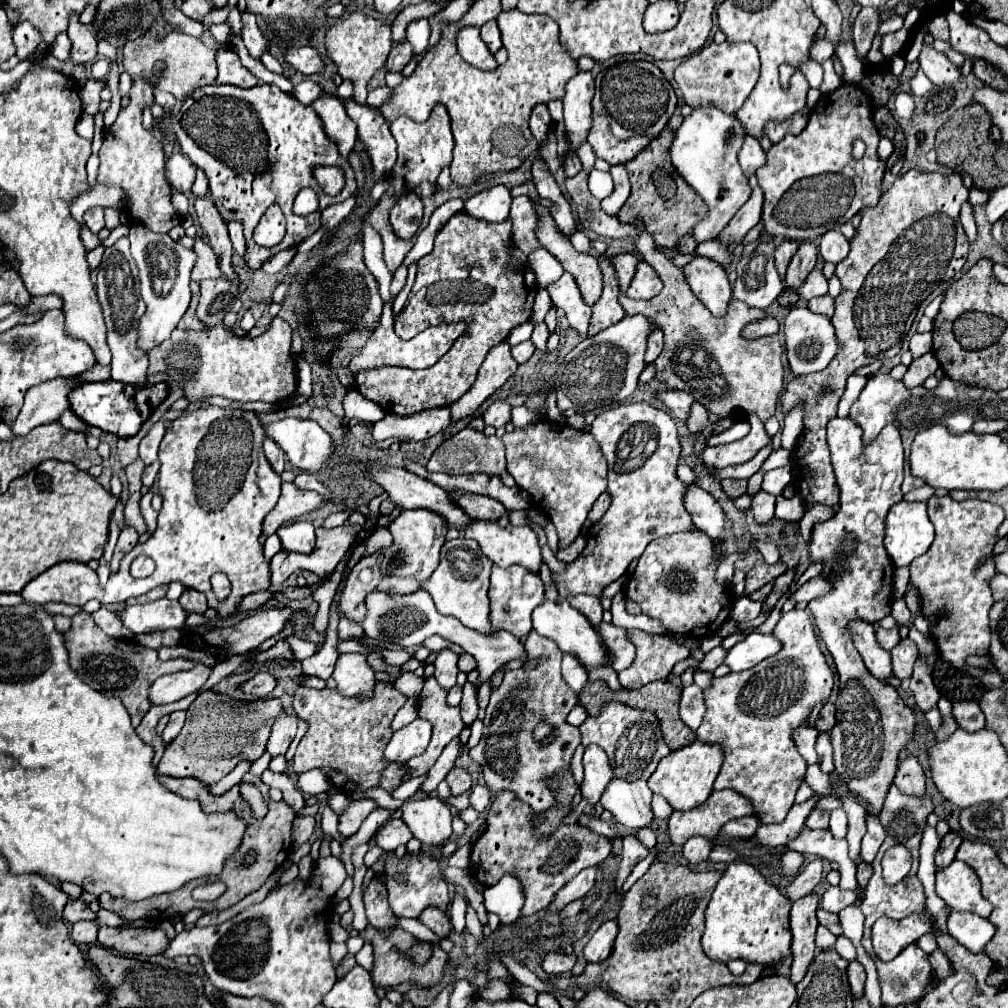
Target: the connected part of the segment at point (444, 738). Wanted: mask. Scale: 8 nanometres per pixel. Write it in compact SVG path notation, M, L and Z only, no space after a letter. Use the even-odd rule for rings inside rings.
M433 677L425 679L423 691L417 697L417 715L433 725L433 737L423 755L407 761L411 777L427 775L427 771L435 765L445 745L461 733L463 721L459 711L459 707L447 705L447 691L439 687L439 683Z

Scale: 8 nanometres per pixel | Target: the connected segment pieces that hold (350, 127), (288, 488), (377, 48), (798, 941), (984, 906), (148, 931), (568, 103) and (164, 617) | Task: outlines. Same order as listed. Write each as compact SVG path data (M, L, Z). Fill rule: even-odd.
M323 93L315 103L311 103L311 107L319 113L325 125L325 133L337 143L339 153L347 157L349 151L355 147L357 127L347 115L345 103L333 93Z
M282 483L281 497L275 509L265 517L263 521L263 531L265 535L273 535L283 523L297 519L303 513L309 513L317 509L323 503L321 495L315 491L303 491L297 489L295 483Z
M349 11L333 27L327 29L325 47L327 47L327 57L337 65L339 75L343 79L353 81L355 101L365 103L365 99L367 99L367 81L369 81L371 73L375 73L385 63L385 55L391 47L391 27L381 19L365 15L363 11Z
M809 893L803 899L793 903L791 909L791 933L793 933L793 969L791 969L791 983L799 983L803 973L807 973L807 965L815 957L815 929L817 929L817 915L819 897L817 893Z
M953 861L943 873L937 873L937 895L947 903L949 909L971 911L981 917L989 917L993 913L993 905L987 903L981 895L981 883L975 871L963 863Z
M99 927L97 941L113 949L121 955L161 955L169 947L169 939L163 929L153 929L153 927L123 927L123 929L113 929L113 927Z
M589 71L577 73L565 87L563 109L565 109L565 129L569 135L571 149L577 151L591 131L591 99L595 95L593 75Z
M167 597L145 605L127 605L119 615L123 625L135 635L171 627L181 629L185 625L185 617L187 613L181 609L179 601L171 601Z

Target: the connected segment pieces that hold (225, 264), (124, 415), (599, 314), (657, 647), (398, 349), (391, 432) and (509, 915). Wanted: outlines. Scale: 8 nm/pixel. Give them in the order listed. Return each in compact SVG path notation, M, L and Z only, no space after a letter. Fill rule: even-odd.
M209 193L195 201L195 213L197 213L203 233L209 237L209 245L213 247L213 253L219 257L219 269L231 283L239 285L239 275L235 273L235 269L231 265L233 247L227 237L227 223L221 219L219 211L215 209L215 203L209 197Z
M103 381L103 383L81 383L77 385L71 395L69 403L73 413L87 425L99 427L105 433L113 433L117 437L133 437L147 417L153 411L153 405L159 405L167 397L167 387L159 385L145 385L143 389L131 389L131 385L123 385L119 381Z
M601 259L599 267L603 271L603 295L601 299L593 305L593 315L591 315L591 323L589 323L589 335L597 335L599 331L619 323L625 317L623 307L619 305L617 297L619 297L619 285L615 281L615 271L611 269L609 259Z
M639 629L627 631L629 641L635 645L637 655L629 669L619 671L619 683L627 689L643 687L659 677L667 677L673 671L673 665L689 657L689 649L671 641L669 637L647 635Z
M401 265L393 275L391 301L383 305L379 325L373 329L365 347L349 363L349 369L353 371L353 375L357 373L357 369L367 369L367 367L371 369L371 367L377 367L377 365L399 365L399 367L411 367L411 369L427 369L427 367L435 365L451 349L455 339L461 337L467 331L467 321L457 321L457 323L443 323L443 325L437 325L437 327L429 327L411 341L403 341L401 337L397 337L395 331L393 331L393 301L395 301L397 293L403 289L405 279L407 279L407 267Z
M425 409L423 413L409 415L409 417L395 417L385 415L373 427L373 439L385 441L389 437L404 437L410 441L421 441L437 435L451 423L449 409Z
M505 875L497 885L485 889L485 909L495 913L503 925L511 925L517 921L523 907L523 891L521 881L513 875Z

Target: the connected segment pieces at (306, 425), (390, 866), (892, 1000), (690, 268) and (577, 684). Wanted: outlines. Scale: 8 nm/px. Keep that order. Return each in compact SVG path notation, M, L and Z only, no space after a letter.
M281 419L265 427L265 435L273 439L293 467L311 473L325 473L325 463L335 455L329 433L311 419Z
M419 851L417 855L405 853L403 857L397 857L395 853L385 855L385 887L389 893L389 907L397 917L407 917L407 919L419 919L419 915L427 907L437 907L441 911L447 909L449 905L449 887L443 879L439 861L433 859L431 855Z
M915 943L905 947L889 963L875 955L873 961L877 963L885 1005L913 1003L931 981L931 965L927 961L927 953L923 953Z
M695 257L685 267L685 279L691 285L693 295L717 317L727 313L727 303L731 299L731 285L725 269L707 257Z
M565 653L563 655L563 679L565 683L575 691L575 693L581 693L583 685L587 683L587 669L585 665L571 653Z

